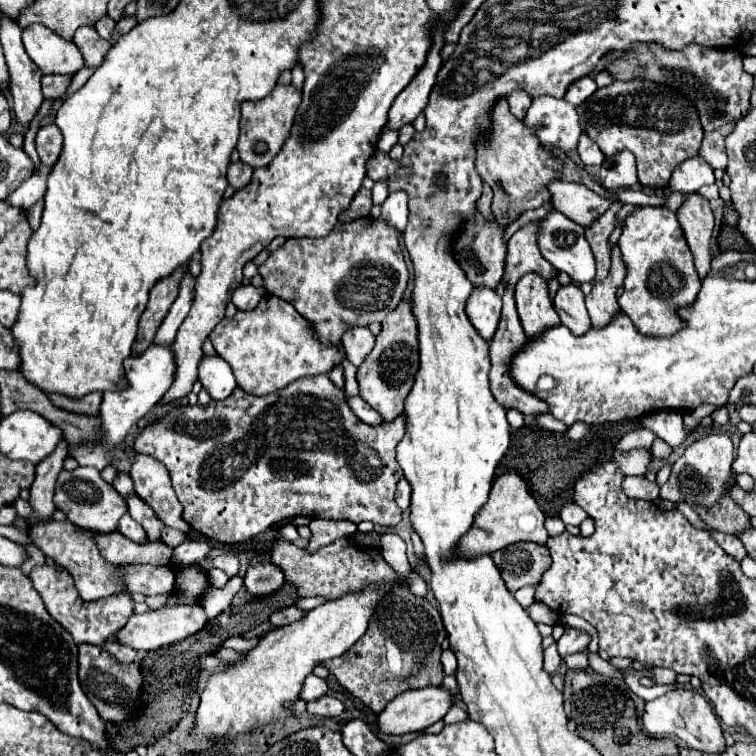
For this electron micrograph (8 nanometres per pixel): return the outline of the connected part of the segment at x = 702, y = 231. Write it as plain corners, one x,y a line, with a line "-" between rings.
692,192
686,196
686,202
682,204
682,208
676,214
682,224
688,246
692,250
698,276
704,280
704,276
708,274
710,262
712,262
710,236
714,230
714,214
710,210
710,204
704,196

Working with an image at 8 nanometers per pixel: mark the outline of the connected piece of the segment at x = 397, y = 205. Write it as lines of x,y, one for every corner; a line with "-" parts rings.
392,192
382,204
382,218
402,234
408,222
408,198
402,192

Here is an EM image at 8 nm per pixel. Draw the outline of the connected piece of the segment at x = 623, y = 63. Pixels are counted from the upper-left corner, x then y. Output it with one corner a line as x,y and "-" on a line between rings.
634,44
620,60
608,64
608,72
616,80
632,80
644,78
650,82
662,82
670,86
678,86
696,106
700,114
700,122
704,128
704,140
700,148
700,156
712,168
726,168
726,136
734,130
736,122
744,118
750,110
750,92
752,92
752,76
742,70
742,56
734,50
726,48
704,48
704,46
686,46
680,52
660,48
658,44

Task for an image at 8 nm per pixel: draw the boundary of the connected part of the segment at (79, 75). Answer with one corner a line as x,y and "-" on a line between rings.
82,68
80,72
76,72
74,74
74,80
72,80
72,84
70,84
70,88
68,88
68,92
66,94
72,94
78,86
82,86
86,80
88,80
88,76
94,72
94,68

